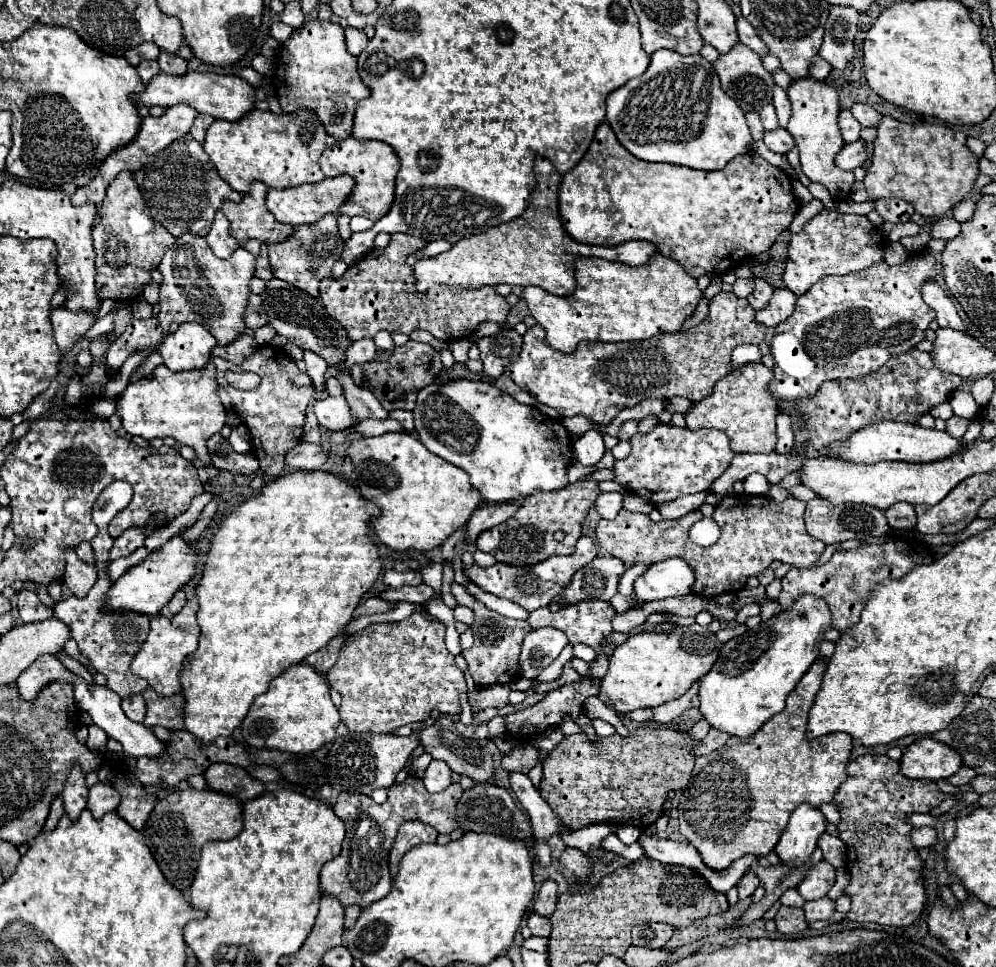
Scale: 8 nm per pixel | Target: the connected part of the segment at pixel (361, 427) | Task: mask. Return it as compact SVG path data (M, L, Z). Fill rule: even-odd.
M373 418L363 419L359 422L356 430L364 436L374 437L387 432L403 432L403 428L394 419L377 420Z

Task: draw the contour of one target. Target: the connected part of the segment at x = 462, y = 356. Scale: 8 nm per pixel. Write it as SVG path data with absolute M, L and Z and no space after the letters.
M457 340L457 342L451 342L451 352L455 356L457 362L465 362L467 360L467 350L469 350L469 342L467 340Z

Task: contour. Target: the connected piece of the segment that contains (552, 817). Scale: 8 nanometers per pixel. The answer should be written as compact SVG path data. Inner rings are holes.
M513 772L509 776L509 784L511 784L511 790L515 792L517 800L521 802L521 806L525 808L525 812L531 818L533 836L535 836L535 842L537 842L535 846L537 846L539 862L541 862L541 866L549 866L549 862L551 862L551 850L547 848L547 838L554 833L556 834L569 828L557 818L557 814L541 798L541 794L537 792L537 788L531 784L529 776Z

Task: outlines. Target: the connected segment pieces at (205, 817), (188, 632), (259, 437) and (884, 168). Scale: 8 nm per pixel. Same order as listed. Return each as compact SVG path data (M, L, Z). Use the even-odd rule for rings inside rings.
M213 790L173 792L157 802L143 836L163 876L181 892L187 892L197 870L201 846L209 840L231 840L243 828L243 806L239 800Z
M193 596L191 600L187 600L183 610L173 620L169 620L165 616L153 616L147 642L143 644L141 652L135 656L135 660L131 664L131 672L135 676L145 678L149 682L149 686L161 696L181 692L179 674L183 670L183 662L189 654L193 654L197 650L197 640L199 640L199 626L195 620L197 610L199 610L199 602L197 602L197 596Z
M261 348L255 350L253 356L249 356L243 364L233 366L217 356L211 358L217 366L217 382L227 390L233 402L233 410L243 420L243 424L251 432L251 444L253 454L257 456L261 464L261 472L267 476L281 476L285 468L285 454L299 442L305 426L305 410L309 400L313 398L313 382L311 378L301 372L291 358L281 348ZM251 370L261 376L261 384L249 392L233 388L225 380L225 372L243 372Z
M889 116L877 128L871 168L863 178L871 200L903 198L925 218L941 218L967 194L979 176L979 158L965 146L965 134L941 124L903 124Z

